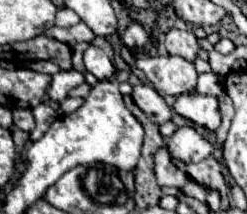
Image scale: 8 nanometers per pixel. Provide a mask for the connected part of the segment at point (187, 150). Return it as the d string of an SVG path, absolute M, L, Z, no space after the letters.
M179 127L167 141L169 155L183 163L199 163L211 155L211 143L195 127Z

